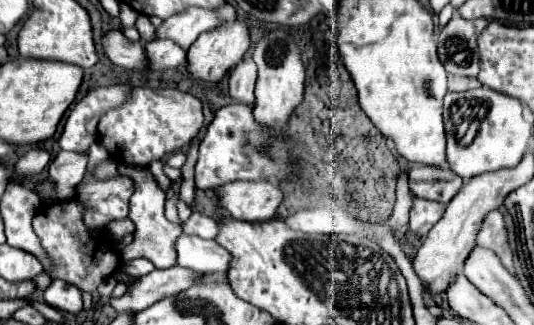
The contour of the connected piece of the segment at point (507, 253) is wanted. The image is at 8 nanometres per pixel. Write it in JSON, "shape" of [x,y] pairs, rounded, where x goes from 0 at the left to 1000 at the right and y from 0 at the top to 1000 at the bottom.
{"shape":[[[918,649],[918,662],[906,674],[903,711],[895,717],[895,754],[906,766],[921,766],[940,803],[940,815],[966,852],[963,791],[951,754],[951,711],[948,711],[948,686],[936,649]]]}

